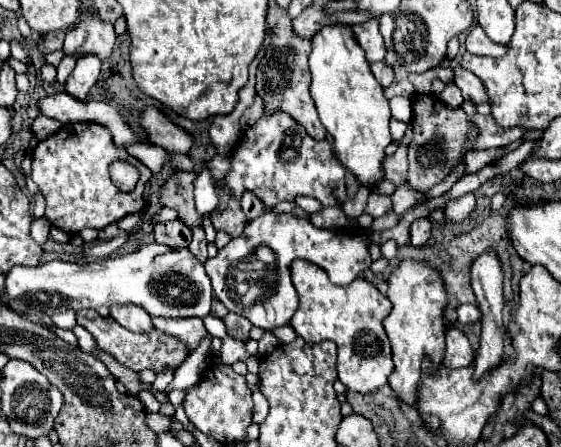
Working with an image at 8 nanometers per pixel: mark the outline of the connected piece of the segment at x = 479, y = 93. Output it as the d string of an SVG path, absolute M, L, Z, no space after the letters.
M454 66L454 84L462 90L462 96L474 104L482 104L482 102L488 102L486 98L486 88L482 86L482 80L464 70L462 66Z

